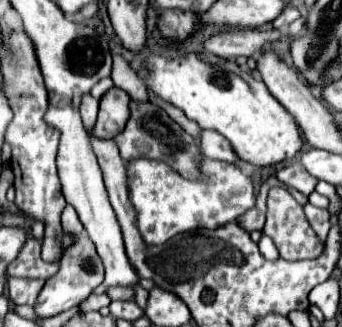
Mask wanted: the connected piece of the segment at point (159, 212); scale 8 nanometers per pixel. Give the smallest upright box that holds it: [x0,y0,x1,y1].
[127,157,255,245]

